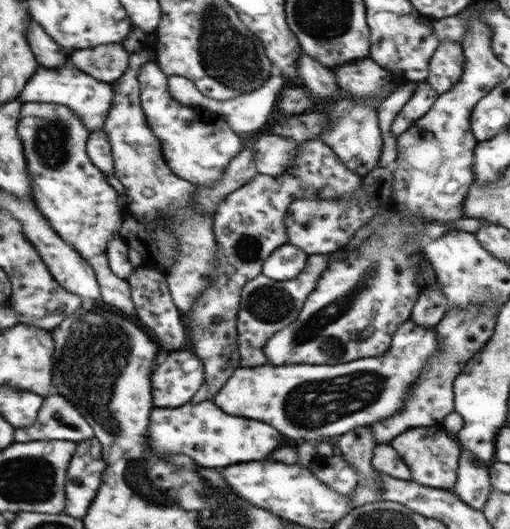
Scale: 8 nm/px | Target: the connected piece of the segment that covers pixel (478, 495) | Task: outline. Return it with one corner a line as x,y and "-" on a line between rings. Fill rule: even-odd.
461,448
457,481
451,491
475,510
482,510
493,487
490,483
489,468
472,452

